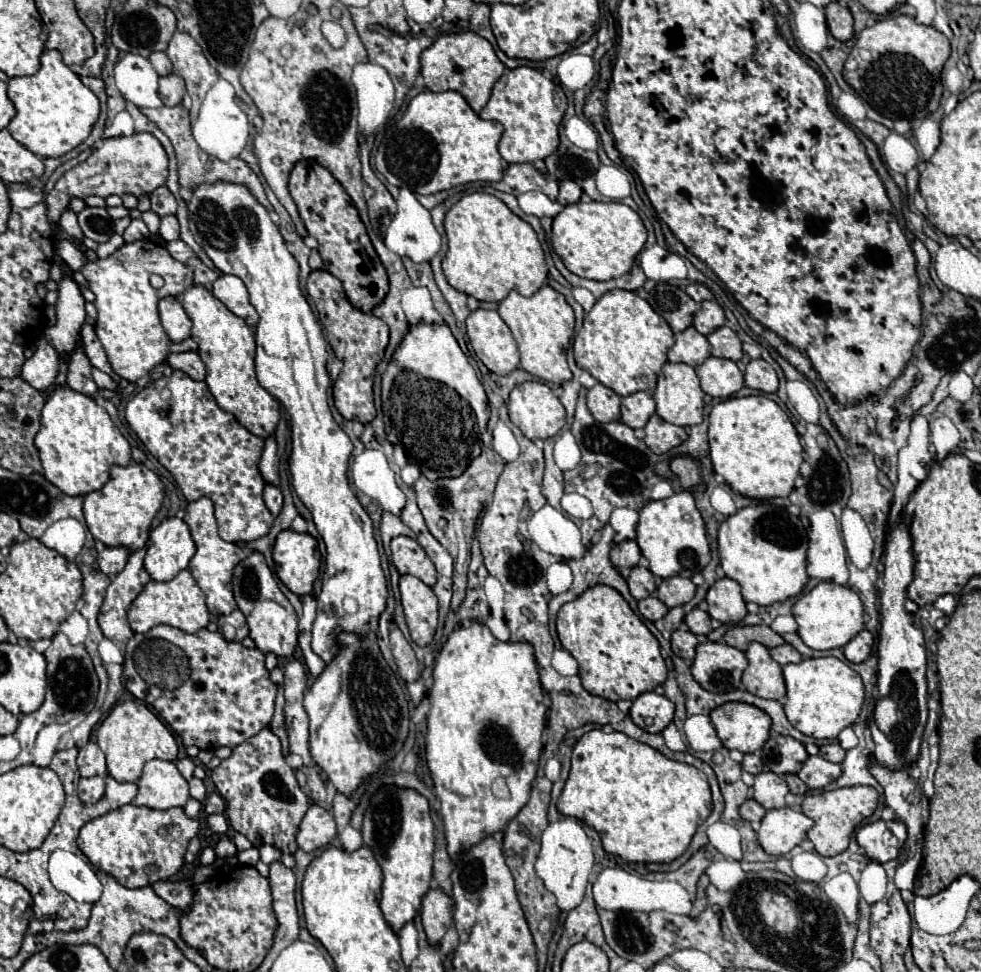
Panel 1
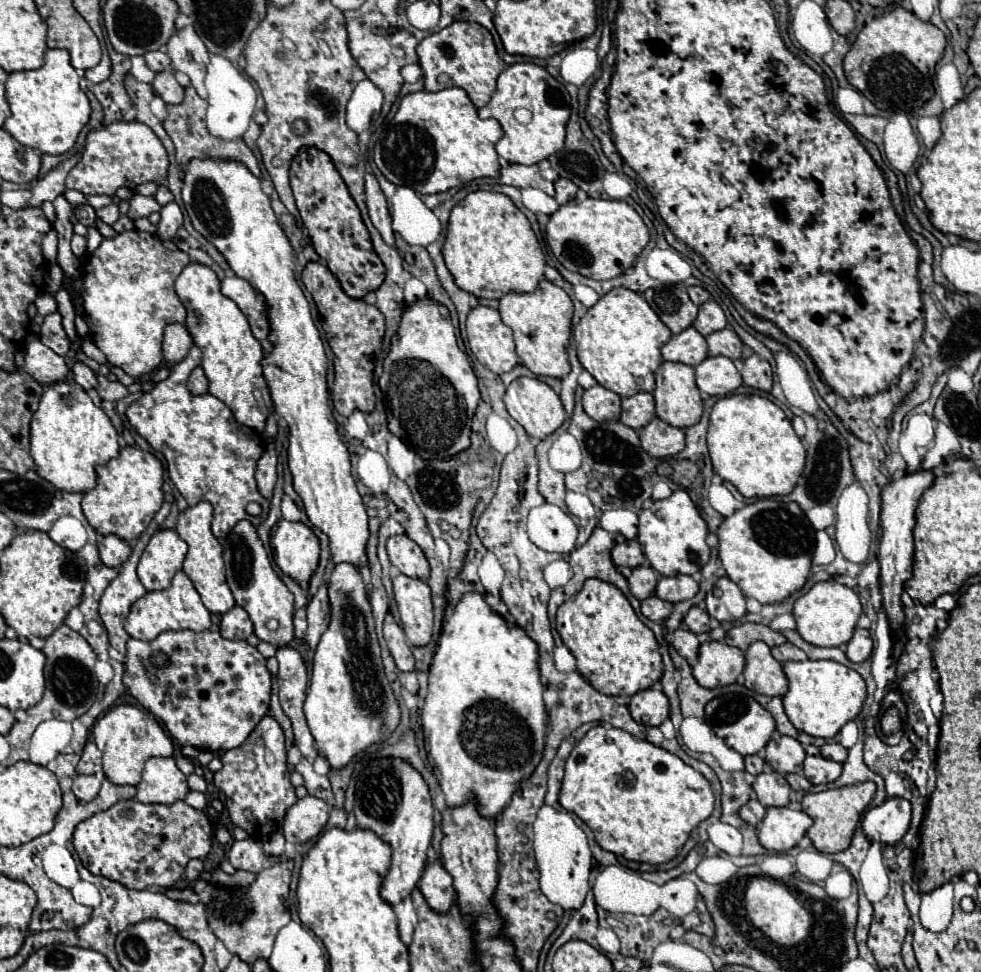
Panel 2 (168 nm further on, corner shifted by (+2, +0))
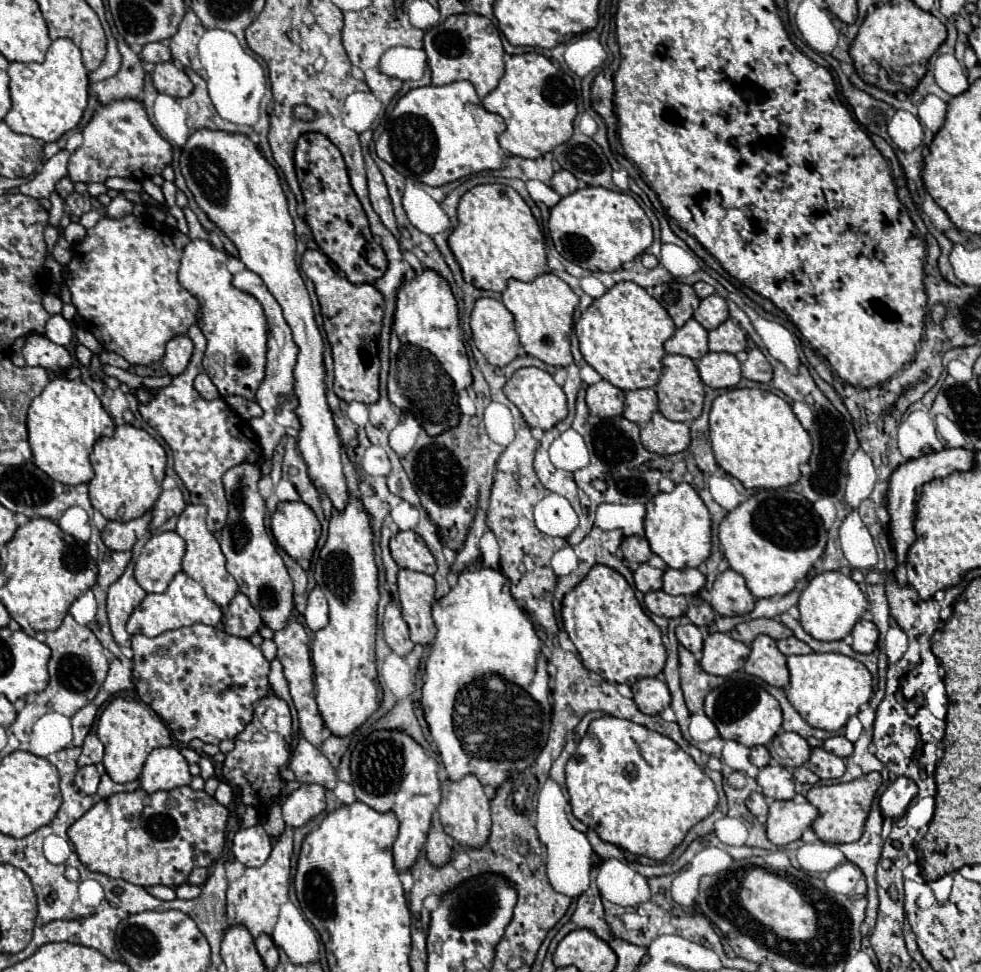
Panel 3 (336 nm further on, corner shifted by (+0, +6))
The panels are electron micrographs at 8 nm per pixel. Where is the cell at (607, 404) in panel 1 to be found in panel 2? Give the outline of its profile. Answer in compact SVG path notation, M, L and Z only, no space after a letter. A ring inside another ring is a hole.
M595 384L593 388L585 390L585 394L583 394L583 408L595 422L619 420L621 398L615 392Z

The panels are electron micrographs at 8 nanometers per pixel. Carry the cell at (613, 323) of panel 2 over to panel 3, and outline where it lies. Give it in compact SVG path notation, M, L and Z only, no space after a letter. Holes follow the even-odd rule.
M619 282L609 288L601 298L581 314L575 324L581 354L603 380L619 390L639 390L657 384L661 374L661 358L665 356L663 344L673 336L675 324L667 310L635 282Z

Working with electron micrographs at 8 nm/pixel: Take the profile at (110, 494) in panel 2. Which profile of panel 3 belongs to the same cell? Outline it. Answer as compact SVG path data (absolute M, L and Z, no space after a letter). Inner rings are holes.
M131 424L115 428L113 436L101 436L91 452L91 464L95 470L89 482L89 496L95 510L107 520L133 520L153 508L161 494L161 480L165 476L167 454L163 446L151 438L145 430Z

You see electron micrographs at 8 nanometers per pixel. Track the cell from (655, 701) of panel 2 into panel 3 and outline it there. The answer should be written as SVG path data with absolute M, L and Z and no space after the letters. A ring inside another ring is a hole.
M641 678L633 686L633 700L645 714L659 714L671 704L671 694L665 682L657 678Z

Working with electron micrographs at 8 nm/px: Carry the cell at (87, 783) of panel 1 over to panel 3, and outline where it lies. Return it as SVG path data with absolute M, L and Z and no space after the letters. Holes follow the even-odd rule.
M95 766L79 768L77 774L75 774L75 784L85 794L95 794L97 786L99 786L99 772L97 772L97 768Z

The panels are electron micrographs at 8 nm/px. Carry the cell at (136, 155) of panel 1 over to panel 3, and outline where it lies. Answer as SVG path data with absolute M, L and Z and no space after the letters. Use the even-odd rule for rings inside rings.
M133 98L103 104L83 128L83 138L83 146L69 158L69 178L73 182L105 182L111 176L143 182L171 164L171 144L149 122L143 104Z

